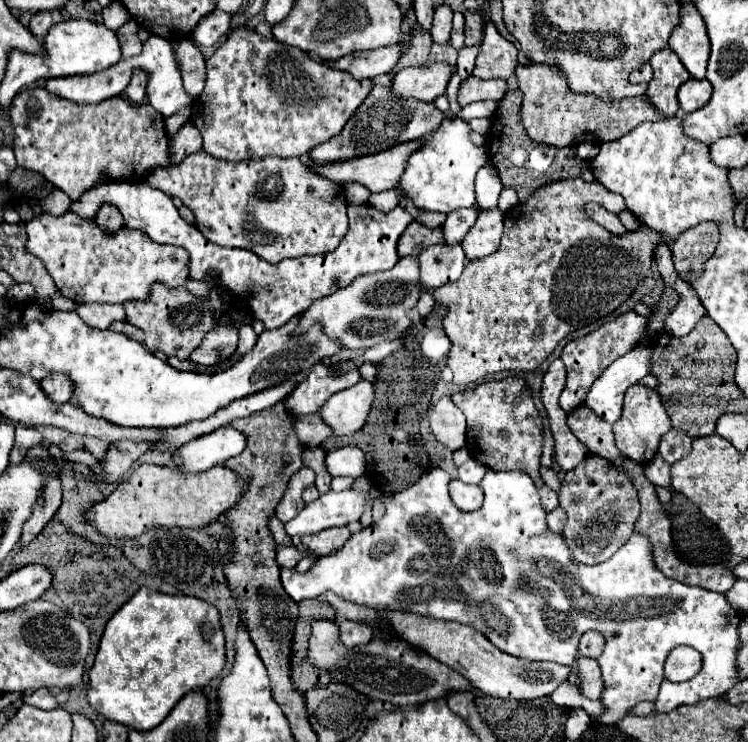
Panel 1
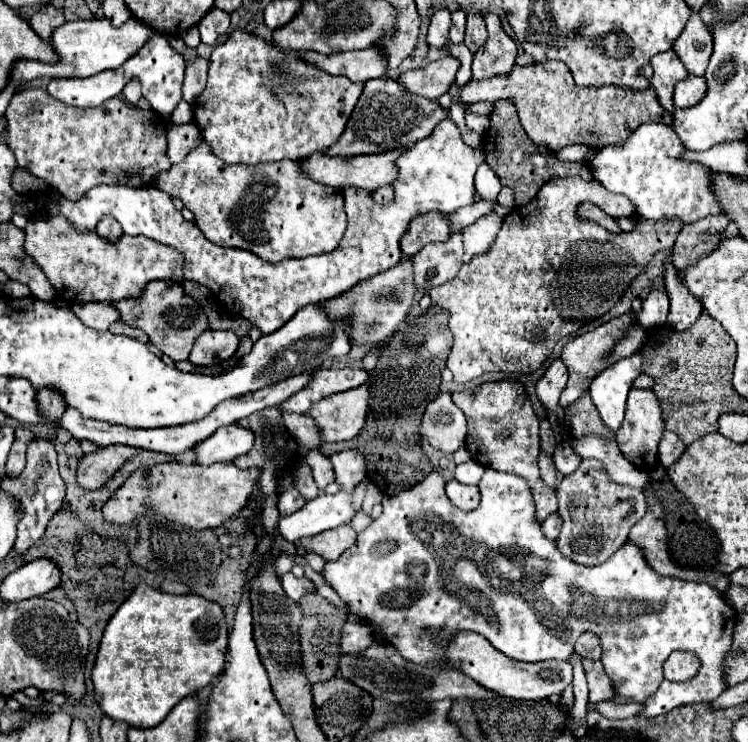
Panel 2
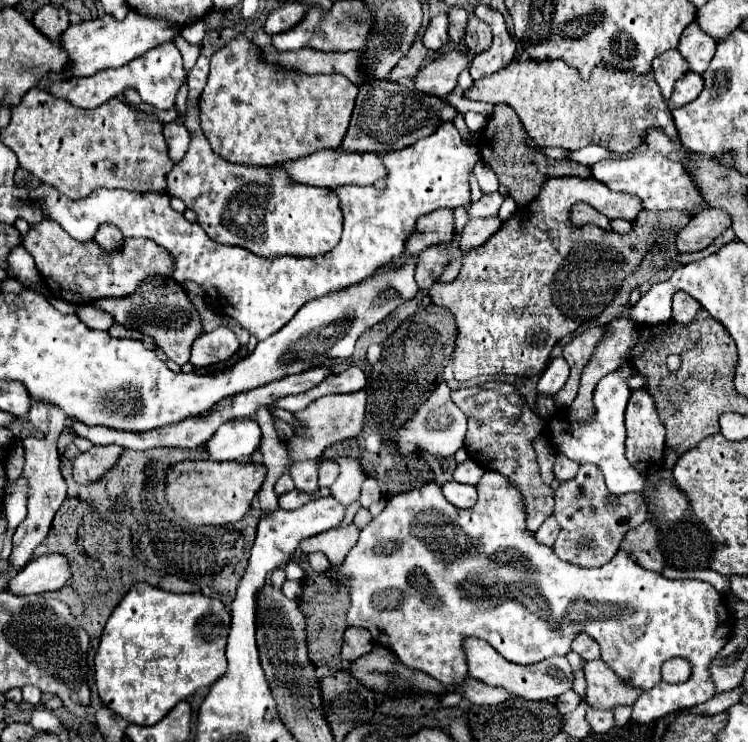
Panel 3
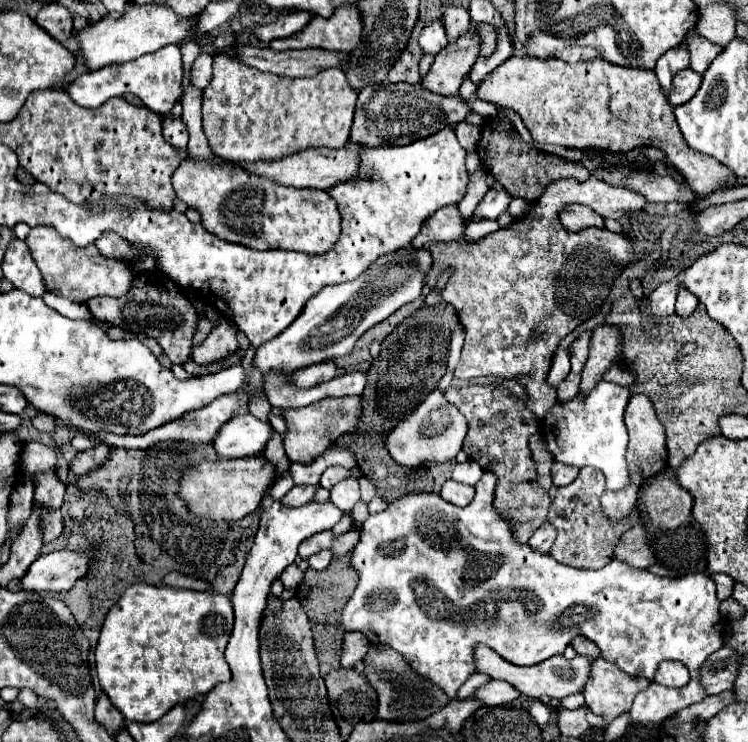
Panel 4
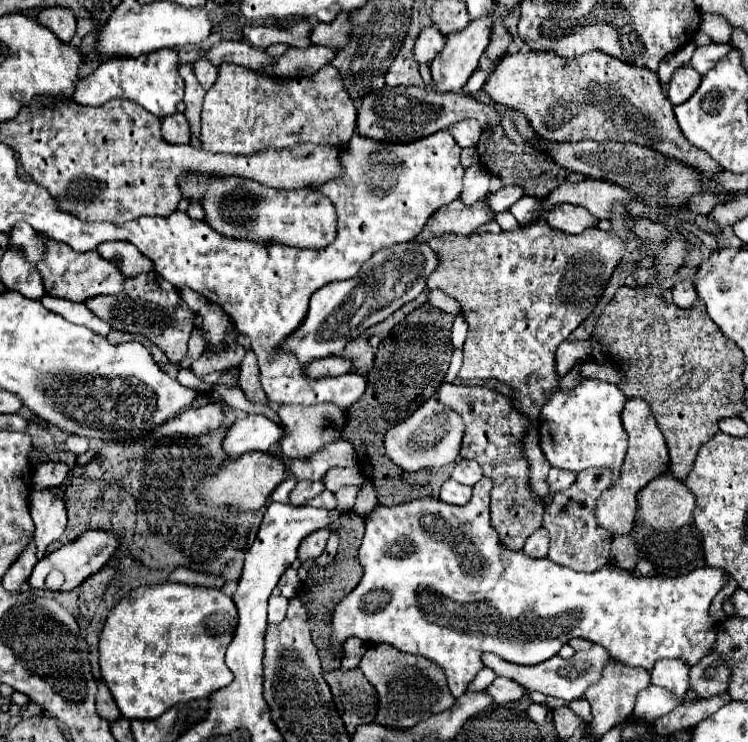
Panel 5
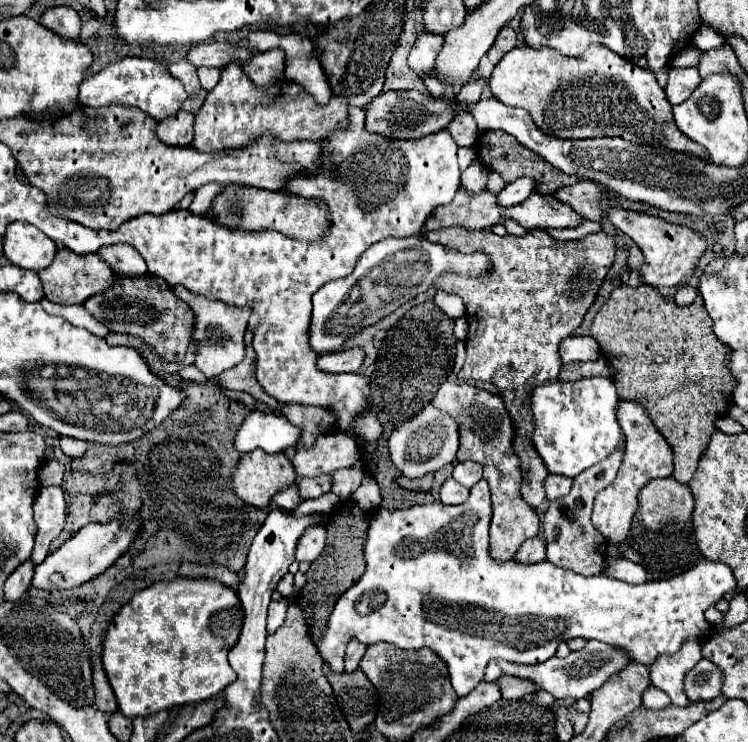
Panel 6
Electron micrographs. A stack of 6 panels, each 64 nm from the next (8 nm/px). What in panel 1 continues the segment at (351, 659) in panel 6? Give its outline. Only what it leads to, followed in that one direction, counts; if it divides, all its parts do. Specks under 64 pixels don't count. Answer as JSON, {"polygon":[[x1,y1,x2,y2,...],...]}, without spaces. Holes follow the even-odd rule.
{"polygon":[[340,620,340,640,352,648,352,646,360,646,372,640,372,630,370,626,362,624,362,622,352,622,352,620]]}

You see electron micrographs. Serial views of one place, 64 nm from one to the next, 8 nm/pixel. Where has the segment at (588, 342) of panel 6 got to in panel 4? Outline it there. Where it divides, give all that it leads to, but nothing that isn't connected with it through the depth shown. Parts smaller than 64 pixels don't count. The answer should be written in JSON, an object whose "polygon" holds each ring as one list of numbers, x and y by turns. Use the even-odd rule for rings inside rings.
{"polygon":[[558,348,558,350,556,350,556,356,554,356,554,360,552,360,552,368,550,368,550,372,548,372,548,378,546,378,548,386,556,388,556,386,568,376,568,372,570,372,568,350,566,350,566,348]]}

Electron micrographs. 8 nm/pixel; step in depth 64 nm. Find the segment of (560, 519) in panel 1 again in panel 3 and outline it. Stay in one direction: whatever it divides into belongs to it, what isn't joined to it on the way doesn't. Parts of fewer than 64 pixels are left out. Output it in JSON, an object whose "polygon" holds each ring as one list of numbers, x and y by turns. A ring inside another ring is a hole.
{"polygon":[[548,516,544,520,544,524,536,530,536,540,540,540,546,546,552,546,554,540,556,540,556,536,558,536,558,530,560,530,560,524,556,524,556,518]]}

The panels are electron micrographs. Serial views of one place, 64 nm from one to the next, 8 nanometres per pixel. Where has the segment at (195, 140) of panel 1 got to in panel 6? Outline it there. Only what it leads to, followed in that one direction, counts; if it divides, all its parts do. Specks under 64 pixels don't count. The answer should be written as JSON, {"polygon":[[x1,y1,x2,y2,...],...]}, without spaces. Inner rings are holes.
{"polygon":[[180,110,172,118,166,118,158,124,156,136,162,142,174,144,174,146,190,146,194,138,192,124,194,124,194,114]]}

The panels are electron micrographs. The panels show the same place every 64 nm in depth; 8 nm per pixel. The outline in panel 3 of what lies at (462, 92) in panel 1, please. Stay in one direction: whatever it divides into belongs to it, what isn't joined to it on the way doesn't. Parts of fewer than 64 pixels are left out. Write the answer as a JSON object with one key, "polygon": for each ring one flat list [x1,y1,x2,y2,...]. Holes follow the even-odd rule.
{"polygon":[[528,60,512,62,508,68,480,78,464,96,470,100,512,106,528,136,542,148,560,146,578,150,598,144,612,152,628,152,640,144,642,132,650,126,662,128,680,148,672,112,652,74,634,76,632,72,596,68,596,74,592,74,590,80,582,80,578,72,562,60]]}

